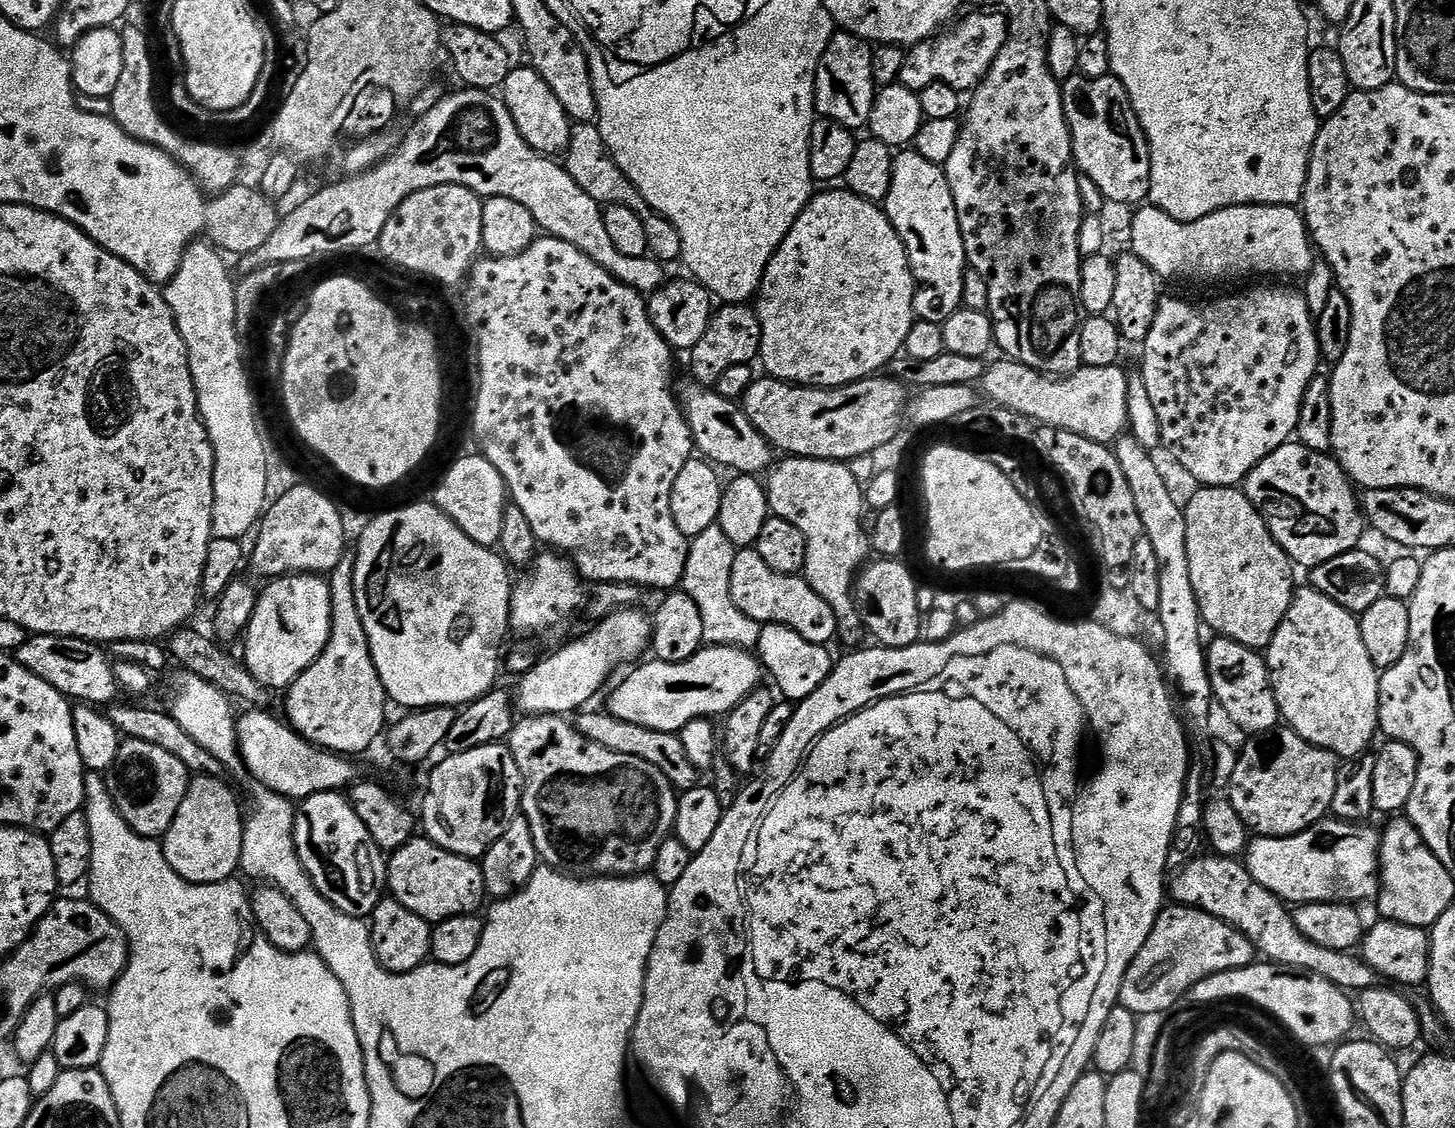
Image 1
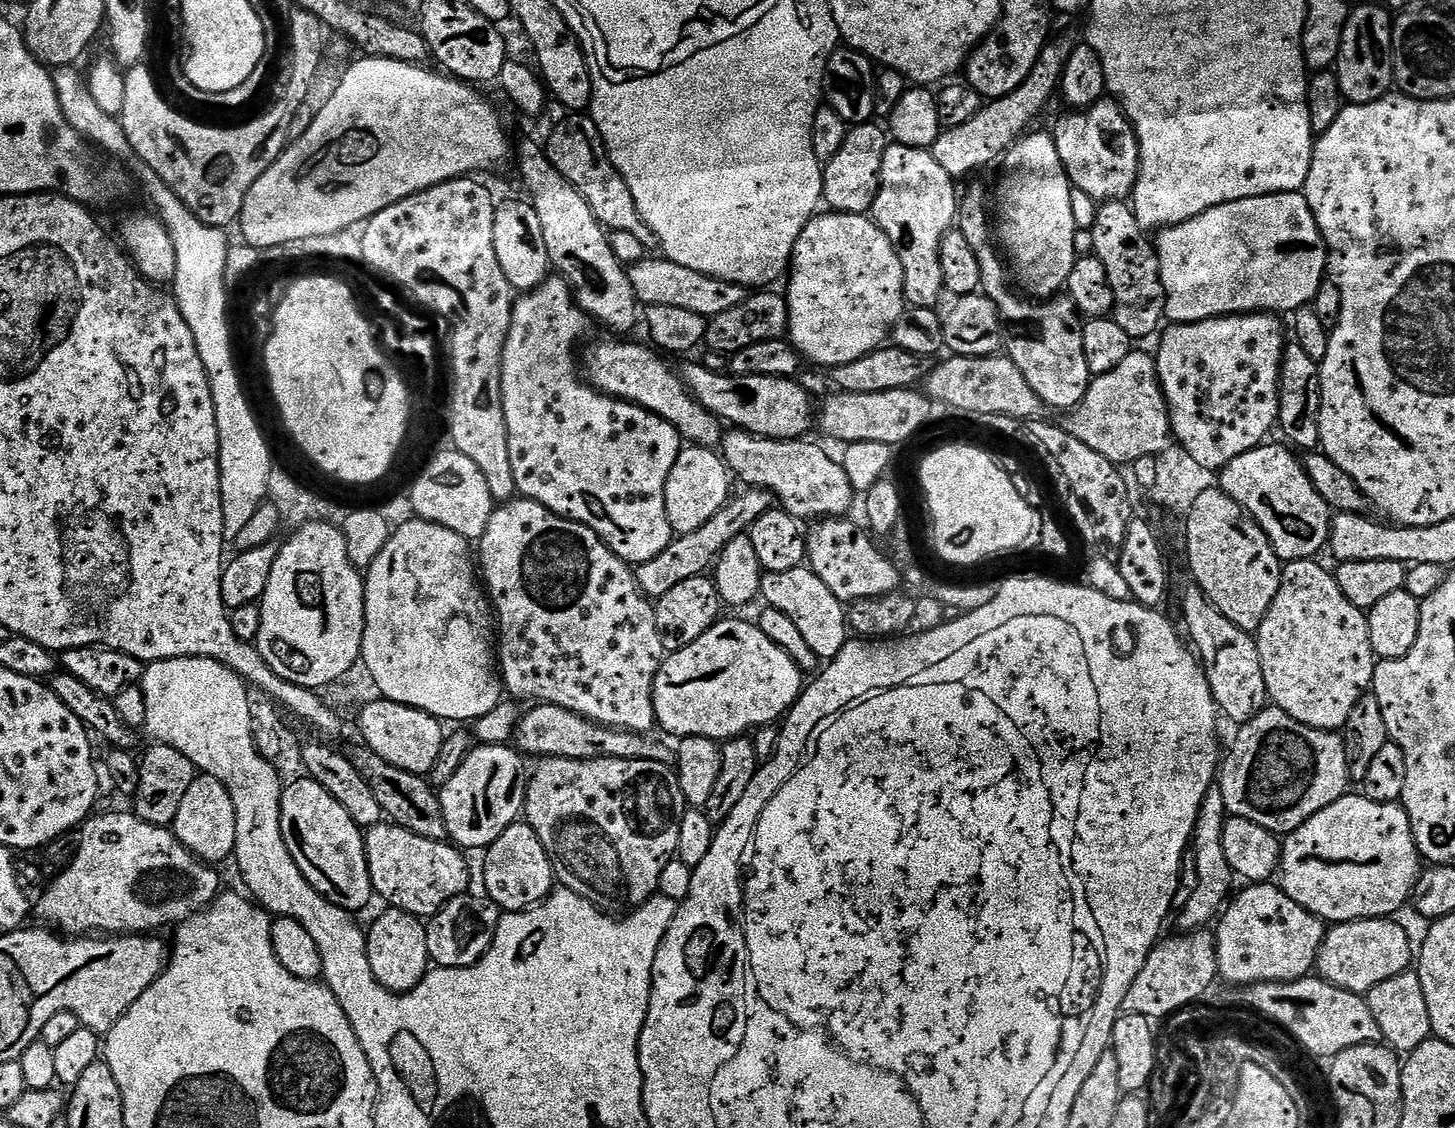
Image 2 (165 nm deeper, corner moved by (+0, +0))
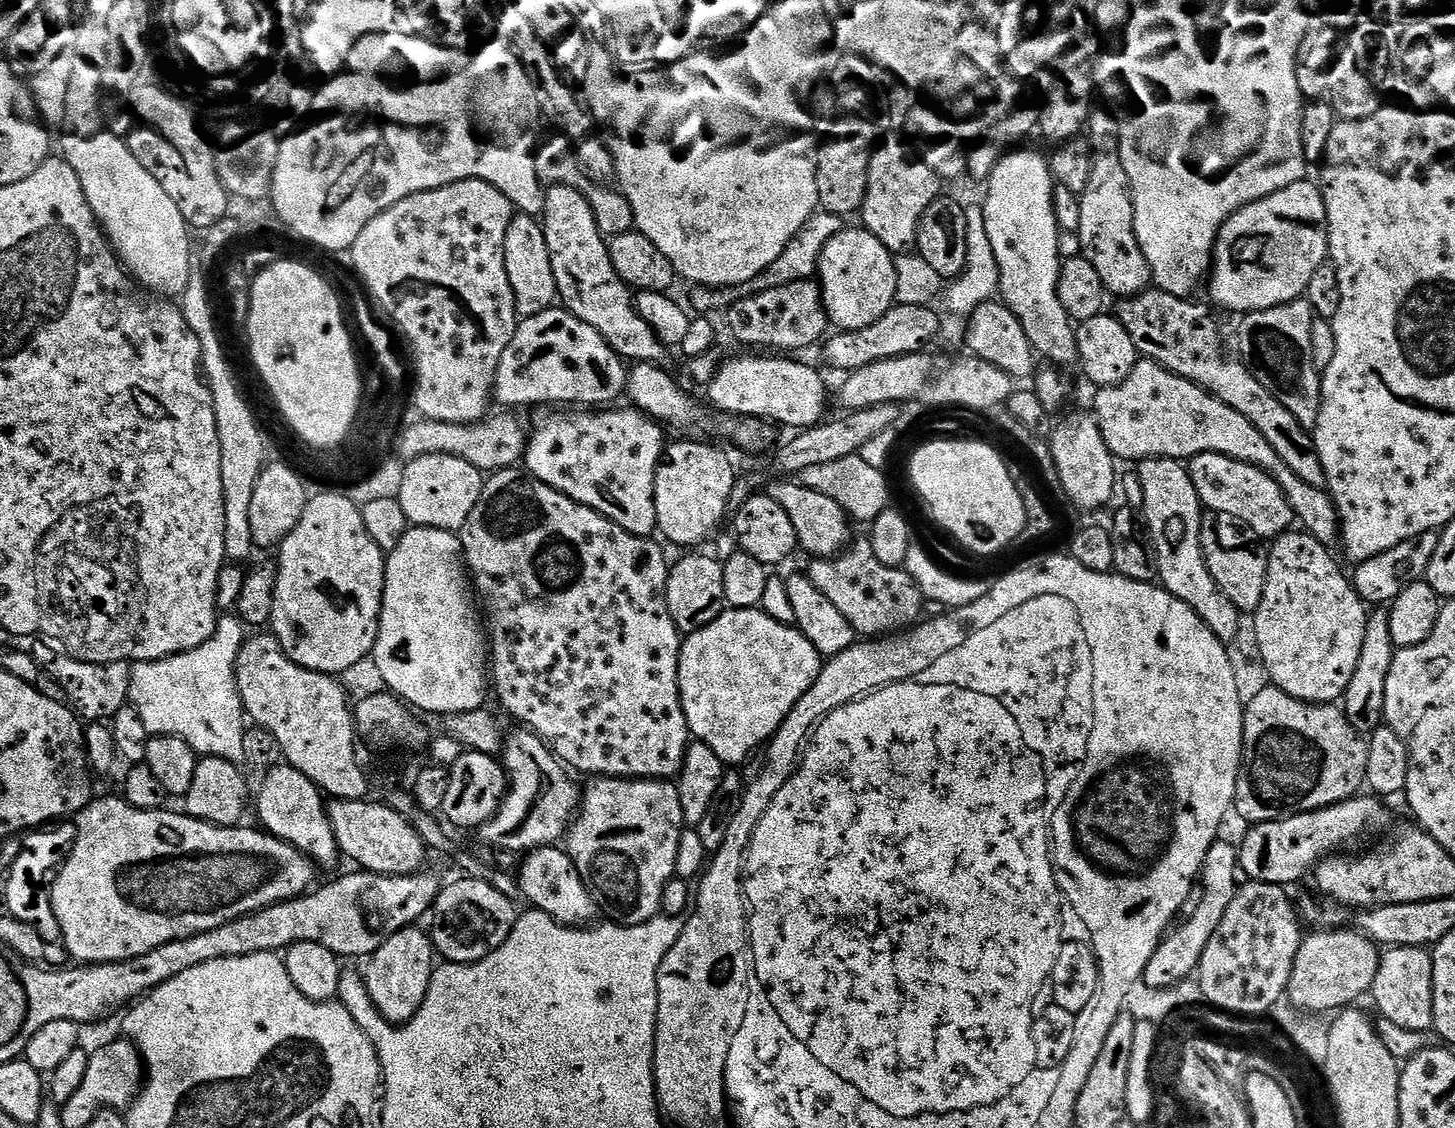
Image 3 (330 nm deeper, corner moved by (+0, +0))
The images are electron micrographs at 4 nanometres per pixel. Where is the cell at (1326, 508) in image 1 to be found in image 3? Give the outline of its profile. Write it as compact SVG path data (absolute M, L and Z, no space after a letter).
M1213 452L1193 456L1187 461L1186 467L1194 482L1194 490L1198 490L1200 503L1207 511L1234 514L1234 518L1242 518L1242 522L1265 542L1281 536L1293 527L1290 502L1286 502L1278 482L1274 482L1274 478L1262 470Z

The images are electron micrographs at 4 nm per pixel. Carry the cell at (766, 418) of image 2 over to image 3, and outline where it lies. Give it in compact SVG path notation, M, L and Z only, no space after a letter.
M551 185L544 194L542 223L559 303L602 334L603 340L625 361L663 365L667 345L661 343L654 330L638 314L633 289L624 284L618 270L614 270L614 262L610 262L608 253L608 240L600 235L590 202L570 186Z

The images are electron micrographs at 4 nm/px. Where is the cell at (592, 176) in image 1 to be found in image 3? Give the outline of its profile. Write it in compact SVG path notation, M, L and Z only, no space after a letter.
M552 134L549 140L541 139L535 149L536 157L534 158L534 170L538 170L540 183L545 186L554 184L565 184L590 202L590 210L594 214L594 222L598 222L600 235L605 238L621 236L635 229L634 210L630 210L630 202L625 198L624 193L612 186L596 184L582 170L582 166L576 160L573 141L567 136Z

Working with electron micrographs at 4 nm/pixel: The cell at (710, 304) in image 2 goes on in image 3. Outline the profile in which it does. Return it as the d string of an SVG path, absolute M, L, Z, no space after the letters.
M823 210L816 211L806 222L806 226L802 226L802 230L798 230L798 234L794 234L794 238L790 238L790 246L786 246L786 250L782 250L782 254L778 254L778 258L774 258L774 262L770 262L770 266L766 266L766 270L762 270L762 274L758 274L758 278L740 284L736 288L693 287L691 289L691 311L696 314L712 314L708 312L720 311L723 313L747 296L762 294L766 290L774 290L774 286L790 286L790 282L813 279L820 266L822 250L826 250L826 242L830 242L830 238L834 238L834 234L843 232L845 227L845 221L841 217Z

